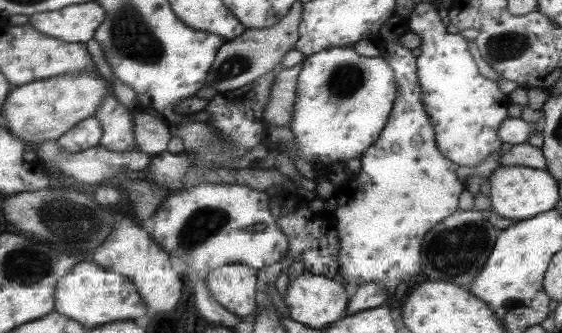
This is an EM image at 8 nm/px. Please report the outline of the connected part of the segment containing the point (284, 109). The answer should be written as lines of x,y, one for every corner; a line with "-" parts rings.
303,62
293,68
280,68
271,87
271,98
264,108
265,123
289,126
294,117
295,97
298,96
298,80
301,77

